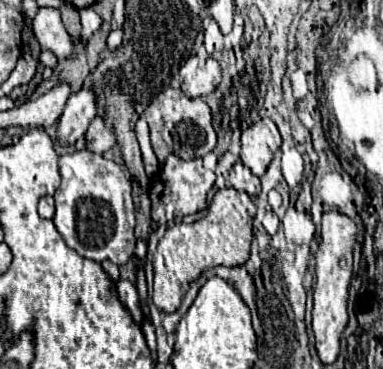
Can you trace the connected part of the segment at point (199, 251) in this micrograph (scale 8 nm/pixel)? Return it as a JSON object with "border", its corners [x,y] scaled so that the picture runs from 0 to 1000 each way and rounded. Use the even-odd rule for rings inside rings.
{"border":[[[580,509],[559,526],[543,580],[501,607],[460,607],[433,623],[410,664],[397,715],[402,734],[397,816],[423,846],[460,846],[501,759],[559,721],[627,721],[653,699],[658,596],[671,561],[642,523]],[[460,748],[465,753],[460,753]],[[470,759],[470,764],[465,764]]]}

